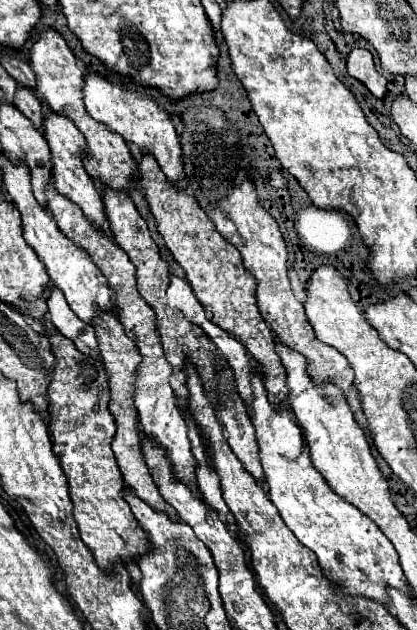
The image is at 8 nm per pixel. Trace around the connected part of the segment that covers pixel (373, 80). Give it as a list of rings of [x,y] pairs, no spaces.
[[[354,48],[348,56],[348,62],[346,62],[346,68],[348,68],[348,74],[358,78],[360,82],[366,84],[366,88],[376,94],[376,98],[384,98],[386,94],[386,78],[376,70],[376,64],[374,64],[374,56],[366,50],[366,48]]]

